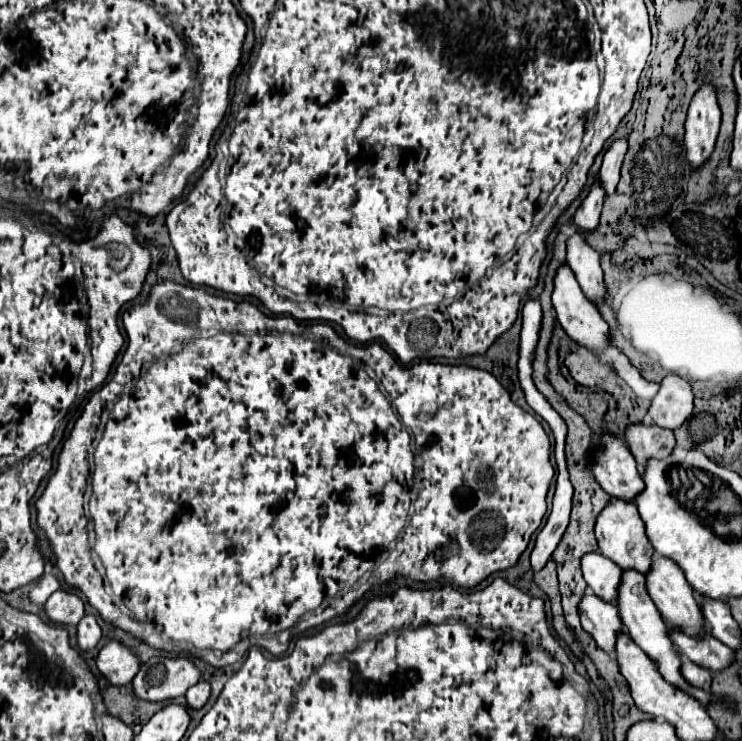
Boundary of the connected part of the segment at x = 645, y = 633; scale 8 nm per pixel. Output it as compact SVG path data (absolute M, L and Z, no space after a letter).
M623 570L623 586L619 586L619 616L621 616L621 622L623 626L627 628L627 632L631 634L631 638L657 662L659 666L659 672L663 674L663 678L667 678L667 682L671 682L673 686L679 686L681 690L689 692L691 696L699 698L701 704L707 704L711 700L715 700L713 694L705 692L705 690L699 690L699 688L691 688L681 672L679 672L679 666L681 666L681 660L679 660L679 652L675 648L675 644L669 640L667 636L667 626L659 614L659 610L655 608L655 604L651 602L649 594L647 594L647 588L645 588L645 576L643 574L635 574L635 570Z

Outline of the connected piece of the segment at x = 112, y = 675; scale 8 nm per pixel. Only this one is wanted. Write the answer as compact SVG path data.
M117 640L105 644L97 654L97 668L111 686L125 686L139 670L139 658Z

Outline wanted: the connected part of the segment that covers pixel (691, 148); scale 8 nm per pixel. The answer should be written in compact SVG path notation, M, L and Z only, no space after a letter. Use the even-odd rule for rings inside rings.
M703 84L689 104L685 122L687 160L693 168L699 168L713 152L719 124L721 110L717 104L717 92L713 84Z

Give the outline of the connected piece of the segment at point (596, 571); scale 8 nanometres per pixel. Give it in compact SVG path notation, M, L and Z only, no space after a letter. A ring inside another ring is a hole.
M587 552L581 558L581 570L587 586L605 602L615 602L617 586L621 582L621 570L609 558L599 552Z

